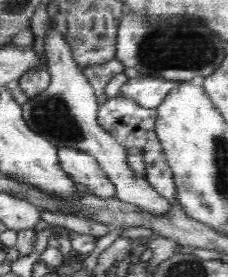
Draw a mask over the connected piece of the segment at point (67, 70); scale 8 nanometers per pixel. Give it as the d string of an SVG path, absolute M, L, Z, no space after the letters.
M51 29L44 38L44 49L51 82L49 88L37 96L37 103L25 103L22 106L22 117L27 121L29 129L48 139L57 148L72 147L92 155L115 184L116 199L140 207L157 217L169 213L174 201L161 197L145 177L133 171L127 162L128 153L125 148L99 124L97 95L82 69L73 60L69 44L63 34Z

